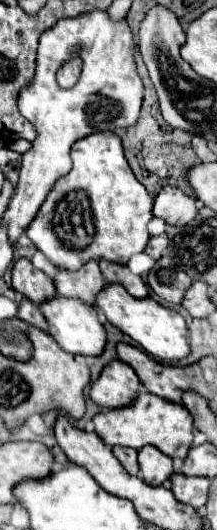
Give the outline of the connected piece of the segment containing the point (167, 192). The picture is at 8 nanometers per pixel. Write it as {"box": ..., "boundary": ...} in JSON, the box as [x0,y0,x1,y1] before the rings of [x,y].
{"box":[152,185,198,225],"boundary":[[[166,185],[154,199],[154,209],[152,209],[154,217],[164,219],[168,225],[188,225],[198,209],[194,205],[194,197],[186,195],[184,191],[180,191],[178,187],[170,187]]]}

